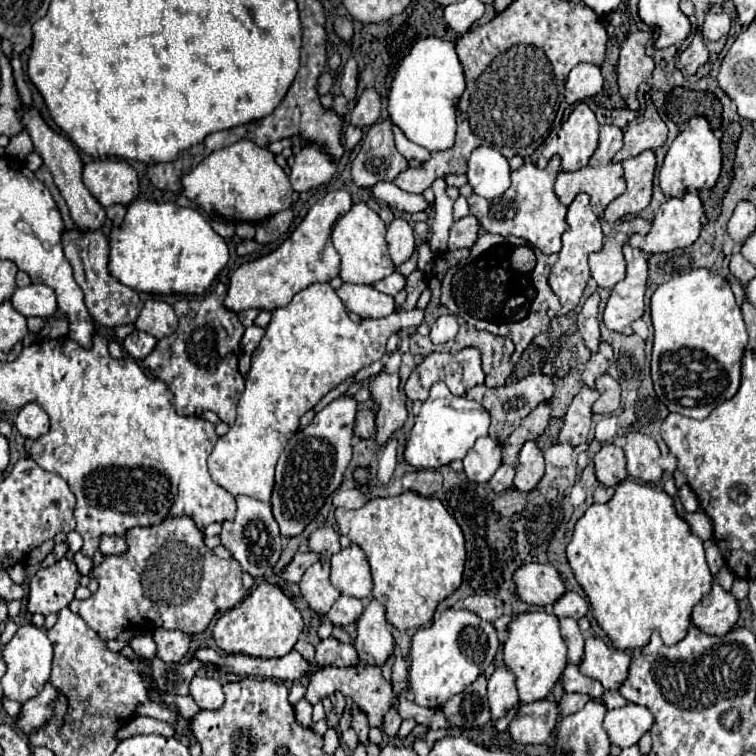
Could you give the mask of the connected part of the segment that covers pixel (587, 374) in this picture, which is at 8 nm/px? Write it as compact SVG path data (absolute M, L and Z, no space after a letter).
M602 343L598 353L594 353L588 361L586 361L586 369L582 373L582 381L592 389L596 377L600 377L602 373L606 373L608 363L612 359L612 347L608 343Z

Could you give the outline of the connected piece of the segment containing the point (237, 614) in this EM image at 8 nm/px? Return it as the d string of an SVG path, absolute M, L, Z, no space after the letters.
M262 583L242 603L222 615L214 625L214 641L226 655L248 655L248 657L284 657L290 653L304 629L300 611L294 607L290 597L280 587Z

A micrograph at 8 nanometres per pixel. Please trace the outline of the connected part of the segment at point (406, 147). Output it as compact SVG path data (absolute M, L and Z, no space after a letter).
M394 127L394 137L396 137L396 149L400 151L400 155L402 155L404 159L408 159L408 161L410 161L410 159L426 161L426 159L430 157L430 151L426 151L426 149L422 149L422 147L414 145L412 141L408 141L398 127Z

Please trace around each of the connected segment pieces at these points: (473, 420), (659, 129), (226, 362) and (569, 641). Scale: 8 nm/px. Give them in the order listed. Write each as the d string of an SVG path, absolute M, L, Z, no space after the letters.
M434 383L430 389L430 397L424 401L422 411L416 417L416 423L406 441L404 459L416 469L438 469L456 459L464 459L472 449L478 437L488 435L490 415L488 411L466 397L456 397L444 383Z
M648 101L646 109L638 113L634 121L630 121L624 129L624 147L614 155L614 161L620 163L624 159L636 157L646 149L656 149L666 143L666 125L660 119L656 107Z
M218 283L208 297L182 297L176 301L174 311L180 319L178 329L160 339L156 349L142 363L154 379L164 381L172 389L176 413L192 417L214 411L224 423L232 425L238 399L244 391L244 375L238 371L244 325L238 321L236 313L224 309L224 295L226 285Z
M570 617L560 619L560 631L562 631L562 639L568 645L568 659L570 659L570 663L578 665L580 657L584 655L584 635L578 629L576 619L570 619Z

